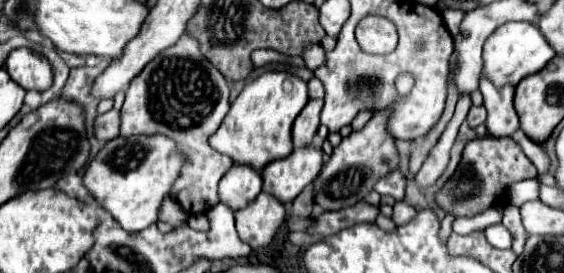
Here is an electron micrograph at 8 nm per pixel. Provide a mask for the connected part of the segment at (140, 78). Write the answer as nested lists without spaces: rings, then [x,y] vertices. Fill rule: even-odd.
[[[183,35],[173,47],[161,51],[153,61],[149,61],[127,89],[121,109],[121,135],[165,133],[177,141],[179,151],[187,155],[187,163],[181,169],[181,177],[175,181],[171,195],[189,215],[207,213],[219,203],[217,185],[233,165],[227,155],[217,153],[209,145],[209,137],[219,129],[227,111],[227,79],[201,55],[197,41],[189,35]]]

